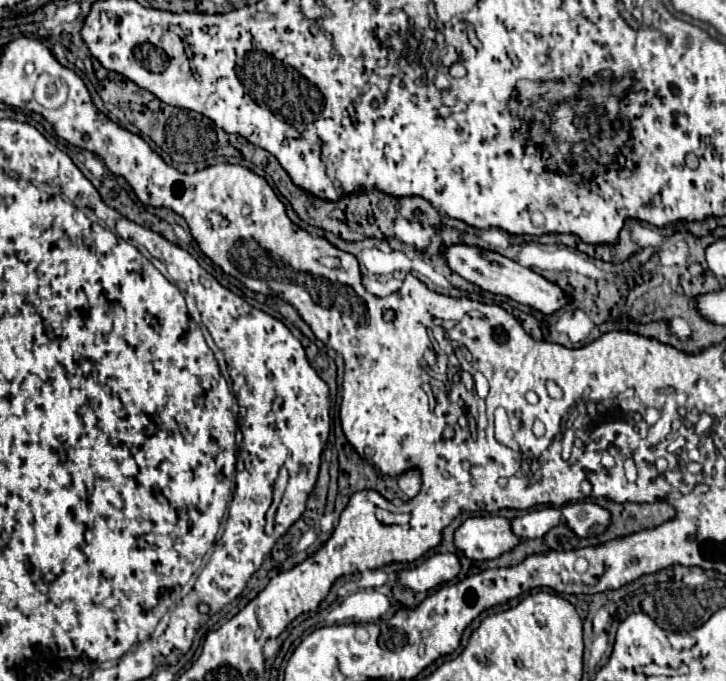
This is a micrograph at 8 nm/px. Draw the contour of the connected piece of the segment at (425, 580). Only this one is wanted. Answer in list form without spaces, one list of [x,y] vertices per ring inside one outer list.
[[[436,553],[428,557],[422,565],[398,571],[396,579],[402,587],[414,593],[424,593],[454,579],[458,573],[460,573],[460,561],[454,553],[446,553],[446,555]]]

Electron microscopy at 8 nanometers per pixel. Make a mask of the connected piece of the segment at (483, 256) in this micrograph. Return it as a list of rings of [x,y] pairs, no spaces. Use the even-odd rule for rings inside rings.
[[[456,243],[456,245],[448,245],[442,249],[442,255],[448,263],[448,267],[452,271],[456,271],[458,275],[462,275],[466,281],[490,291],[490,293],[498,293],[498,295],[506,295],[518,303],[524,303],[524,305],[530,305],[546,315],[554,313],[556,309],[560,309],[562,305],[568,303],[568,297],[564,295],[564,291],[546,281],[542,275],[534,273],[532,269],[528,267],[522,267],[518,261],[512,261],[500,253],[494,253],[494,251],[486,251],[486,249],[480,249],[480,247],[472,247],[472,245],[464,245],[464,243]]]

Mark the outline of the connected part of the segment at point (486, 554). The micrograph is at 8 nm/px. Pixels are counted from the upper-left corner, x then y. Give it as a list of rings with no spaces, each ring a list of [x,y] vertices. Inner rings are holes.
[[[468,517],[454,531],[456,549],[468,559],[496,559],[518,545],[518,537],[510,531],[504,517]]]

